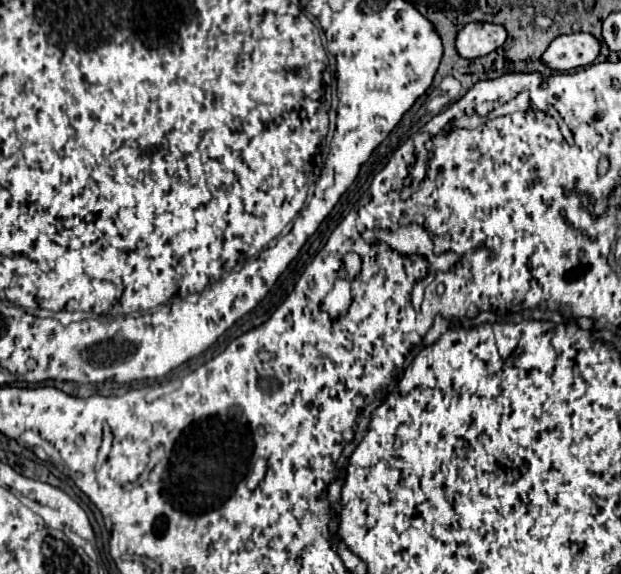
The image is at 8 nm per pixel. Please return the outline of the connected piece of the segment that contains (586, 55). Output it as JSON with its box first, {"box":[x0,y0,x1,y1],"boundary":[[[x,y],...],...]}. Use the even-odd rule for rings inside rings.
{"box":[543,32,601,72],"boundary":[[[577,32],[555,38],[547,52],[543,54],[543,60],[559,72],[575,70],[577,66],[589,66],[599,56],[601,44],[593,34]]]}

